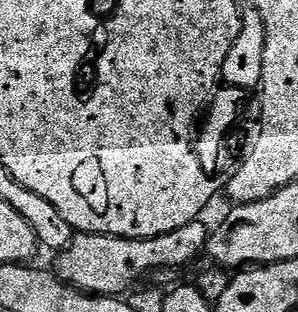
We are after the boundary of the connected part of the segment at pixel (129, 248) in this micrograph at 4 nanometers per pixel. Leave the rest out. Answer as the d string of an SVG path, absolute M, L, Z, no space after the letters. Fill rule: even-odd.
M197 219L160 237L137 239L135 237L107 237L104 233L77 232L72 242L59 250L55 276L61 281L93 295L124 295L133 288L139 277L155 274L158 269L179 270L179 265L195 259L205 252L209 226Z

